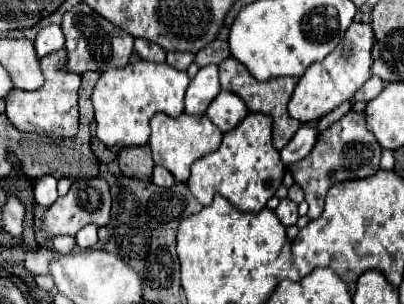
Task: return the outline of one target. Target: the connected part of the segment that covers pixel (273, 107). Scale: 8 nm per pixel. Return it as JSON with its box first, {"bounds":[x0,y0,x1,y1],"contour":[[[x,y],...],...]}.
{"bounds":[218,56,300,150],"contour":[[[232,56],[228,60],[224,60],[218,68],[220,68],[222,90],[228,90],[228,92],[240,96],[246,102],[250,112],[262,112],[262,114],[268,114],[274,118],[274,146],[276,146],[276,150],[282,150],[290,142],[290,138],[296,134],[296,130],[300,128],[300,122],[292,120],[288,110],[286,110],[288,100],[290,100],[290,96],[298,84],[298,78],[286,76],[286,78],[268,80],[268,82],[258,82],[256,78],[252,78],[252,74],[246,70],[246,66],[236,62],[236,58],[232,58]]]}

